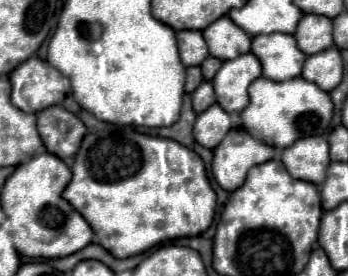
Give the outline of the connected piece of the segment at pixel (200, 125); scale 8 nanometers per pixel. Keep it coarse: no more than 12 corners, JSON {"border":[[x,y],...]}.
{"border":[[217,103],[197,115],[195,141],[215,149],[231,129]]}

